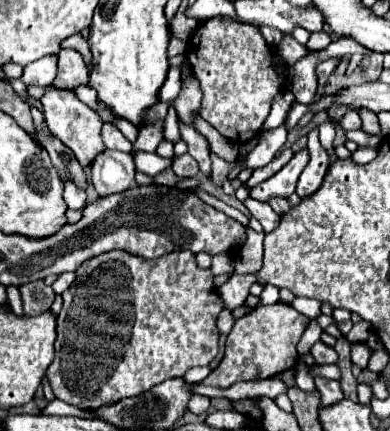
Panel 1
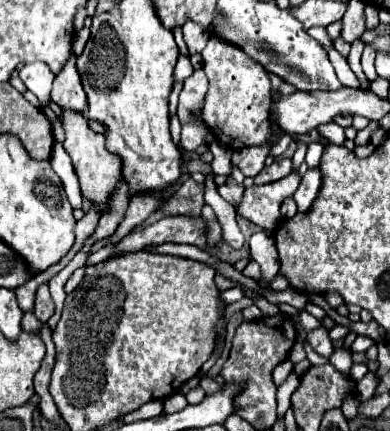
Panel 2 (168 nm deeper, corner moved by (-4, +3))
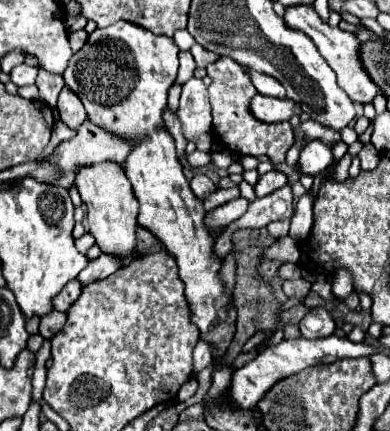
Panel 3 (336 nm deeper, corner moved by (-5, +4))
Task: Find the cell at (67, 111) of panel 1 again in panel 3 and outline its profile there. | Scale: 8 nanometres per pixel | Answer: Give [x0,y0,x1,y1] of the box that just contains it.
[75,162,139,266]

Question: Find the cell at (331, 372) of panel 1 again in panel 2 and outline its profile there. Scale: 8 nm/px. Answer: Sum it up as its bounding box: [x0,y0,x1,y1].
[330,347,352,377]

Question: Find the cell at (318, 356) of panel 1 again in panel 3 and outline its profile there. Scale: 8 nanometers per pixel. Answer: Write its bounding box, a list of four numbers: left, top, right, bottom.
[299,308,335,338]

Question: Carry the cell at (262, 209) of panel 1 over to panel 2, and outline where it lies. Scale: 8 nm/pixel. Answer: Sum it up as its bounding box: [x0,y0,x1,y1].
[218,185,244,207]

